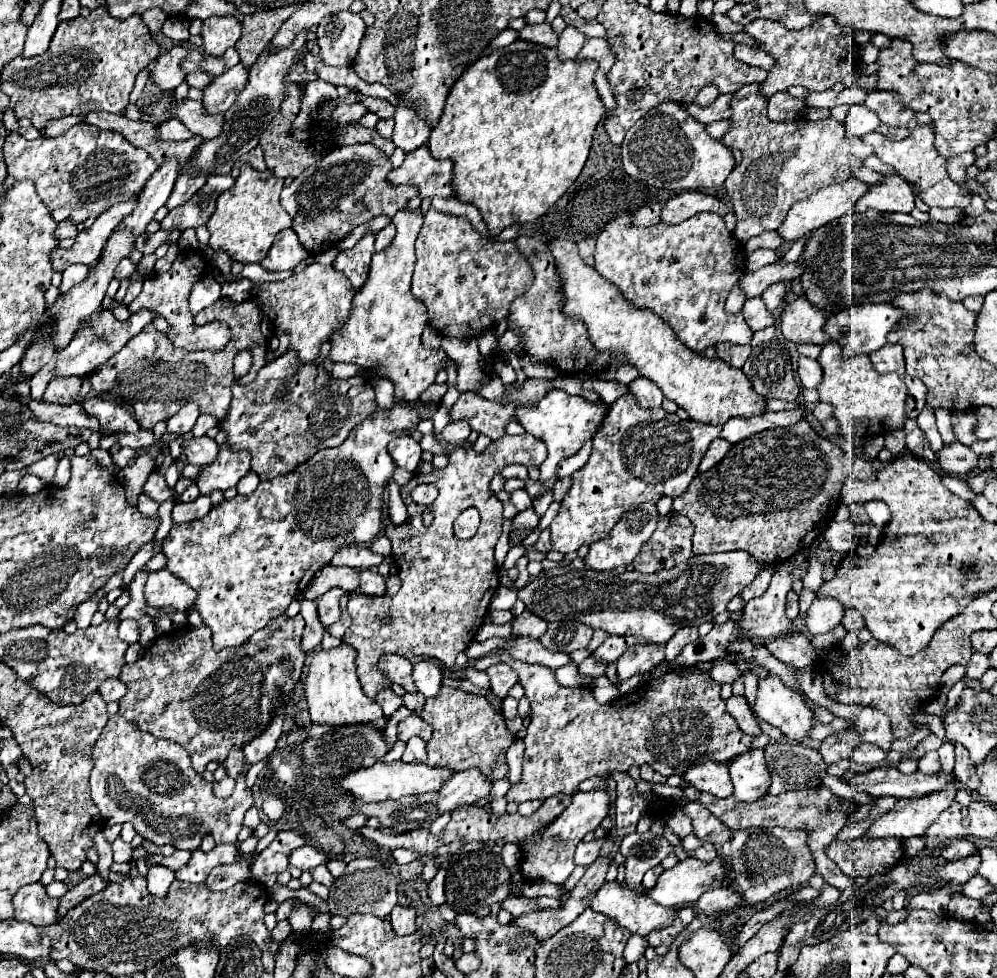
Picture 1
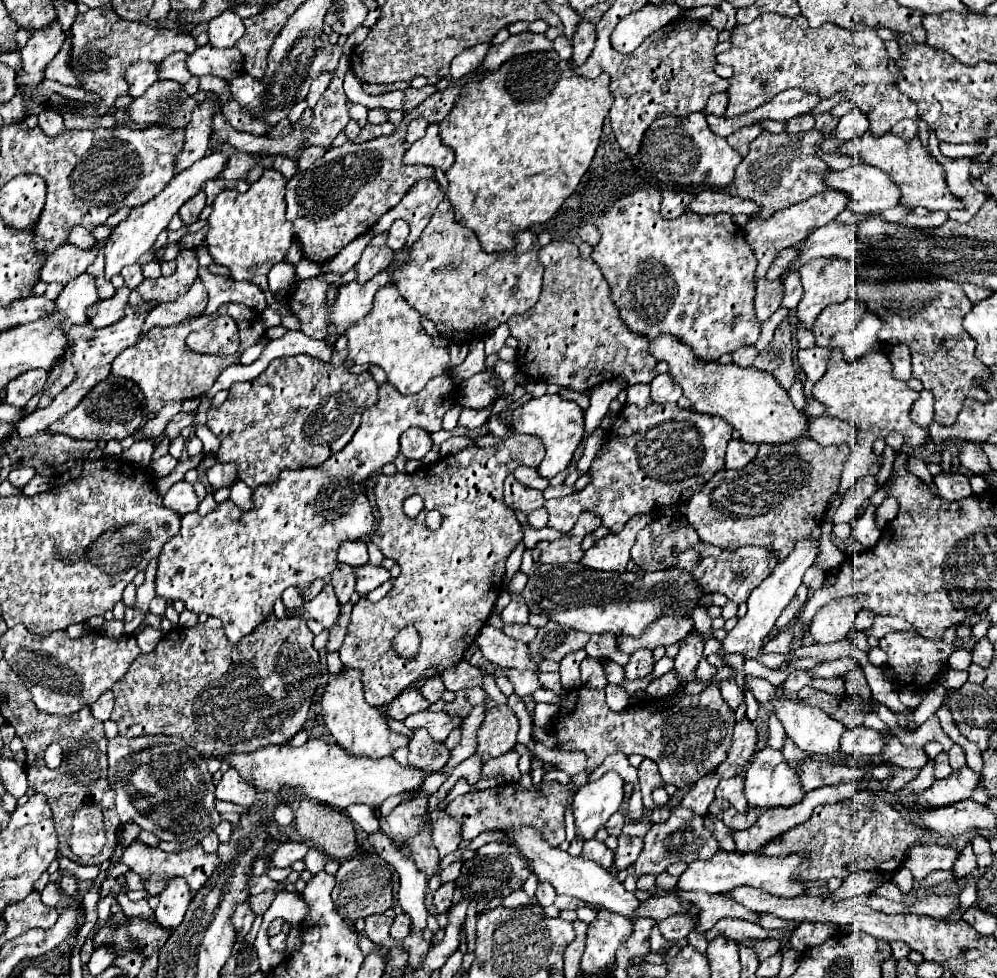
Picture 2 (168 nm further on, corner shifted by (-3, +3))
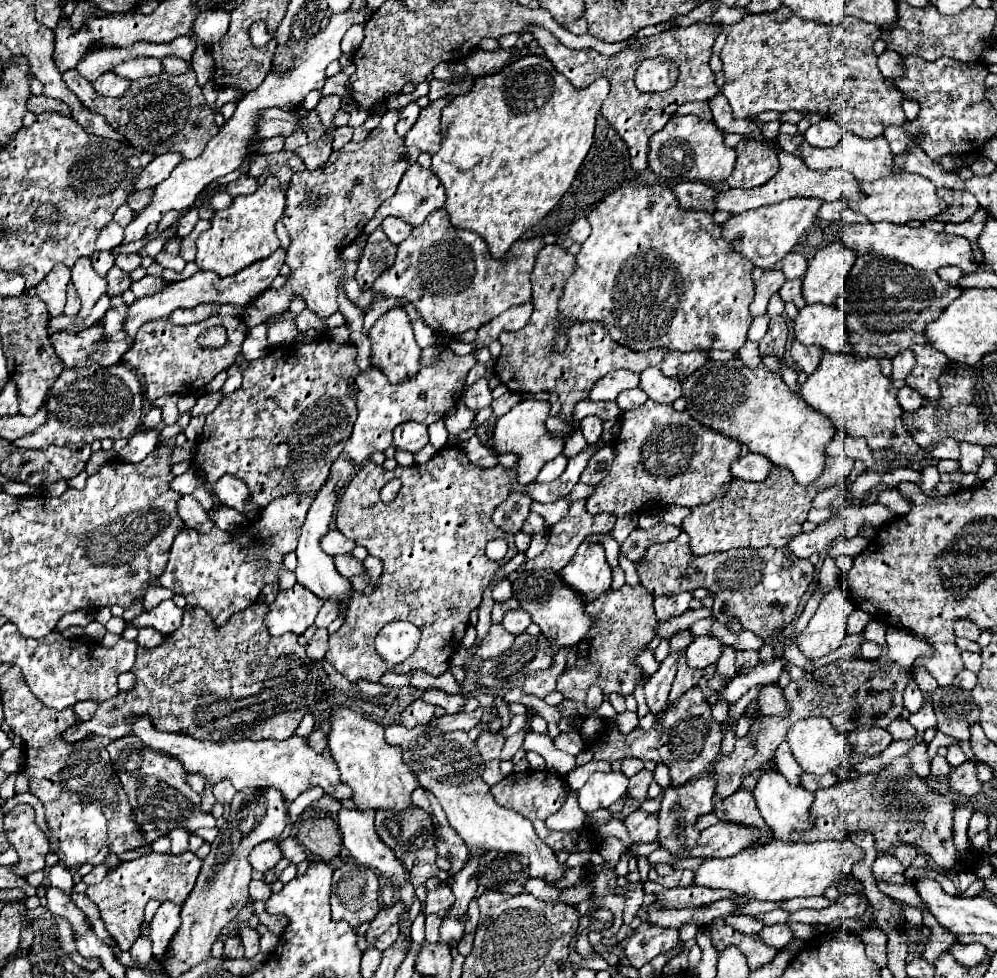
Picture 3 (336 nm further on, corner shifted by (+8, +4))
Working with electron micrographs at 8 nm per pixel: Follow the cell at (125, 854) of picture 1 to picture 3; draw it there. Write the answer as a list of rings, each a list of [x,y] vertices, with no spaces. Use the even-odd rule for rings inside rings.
[[[148,852],[136,860],[120,862],[112,874],[96,884],[88,886],[88,898],[98,906],[100,918],[106,930],[116,938],[120,950],[130,950],[130,946],[140,938],[140,926],[144,922],[144,906],[148,900],[174,902],[178,906],[184,904],[188,892],[192,892],[196,878],[200,874],[202,860],[194,856],[194,852],[184,852],[178,856],[172,854],[156,854]]]

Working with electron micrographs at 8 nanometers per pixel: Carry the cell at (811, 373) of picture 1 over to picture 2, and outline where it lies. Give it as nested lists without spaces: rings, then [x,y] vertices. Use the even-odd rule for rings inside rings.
[[[811,347],[811,349],[801,349],[797,353],[799,365],[805,371],[809,381],[817,383],[825,375],[829,353],[831,353],[831,349],[827,349],[827,347]]]

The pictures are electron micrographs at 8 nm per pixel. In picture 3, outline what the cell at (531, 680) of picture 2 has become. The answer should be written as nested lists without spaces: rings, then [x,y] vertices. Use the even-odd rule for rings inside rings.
[[[562,648],[562,650],[558,652],[558,658],[556,658],[556,666],[554,666],[554,668],[528,674],[528,676],[526,676],[526,682],[524,682],[524,686],[522,686],[522,690],[524,690],[526,694],[538,696],[538,698],[542,698],[542,700],[544,700],[550,692],[554,692],[556,680],[558,680],[558,676],[560,676],[562,670],[564,670],[566,652],[568,652],[568,648]]]

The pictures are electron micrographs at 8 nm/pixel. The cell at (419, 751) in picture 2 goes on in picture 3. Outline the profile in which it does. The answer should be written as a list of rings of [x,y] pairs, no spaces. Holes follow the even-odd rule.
[[[388,726],[386,742],[402,750],[402,762],[416,774],[420,786],[438,798],[450,826],[466,842],[472,856],[476,856],[480,848],[518,852],[530,860],[532,878],[548,878],[552,882],[564,876],[568,868],[556,862],[556,854],[536,836],[532,822],[496,804],[494,796],[490,794],[490,786],[482,780],[484,760],[468,732],[442,732],[422,726],[412,730],[404,726]]]

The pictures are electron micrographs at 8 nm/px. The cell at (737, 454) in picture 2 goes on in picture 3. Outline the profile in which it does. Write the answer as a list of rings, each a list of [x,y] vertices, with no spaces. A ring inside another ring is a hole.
[[[748,454],[748,456],[740,456],[736,460],[736,464],[732,464],[732,474],[734,478],[740,478],[740,480],[748,480],[748,482],[764,482],[770,472],[772,472],[774,464],[760,456],[760,454]]]

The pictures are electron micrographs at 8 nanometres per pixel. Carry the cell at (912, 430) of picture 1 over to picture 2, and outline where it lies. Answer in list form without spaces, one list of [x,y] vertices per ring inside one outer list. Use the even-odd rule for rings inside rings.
[[[921,391],[919,399],[911,407],[911,421],[923,429],[929,429],[933,423],[933,395],[929,391]]]

